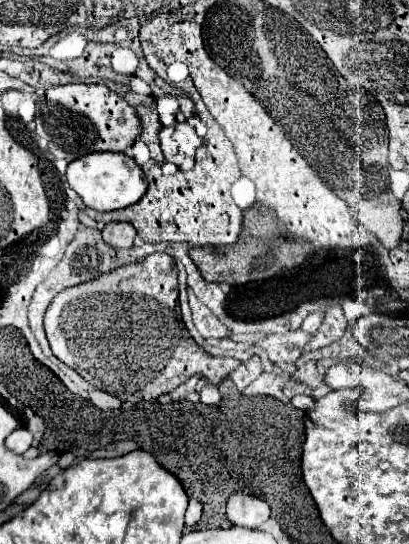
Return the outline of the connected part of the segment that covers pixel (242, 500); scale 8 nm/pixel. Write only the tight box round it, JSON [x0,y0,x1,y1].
[226,492,270,528]

